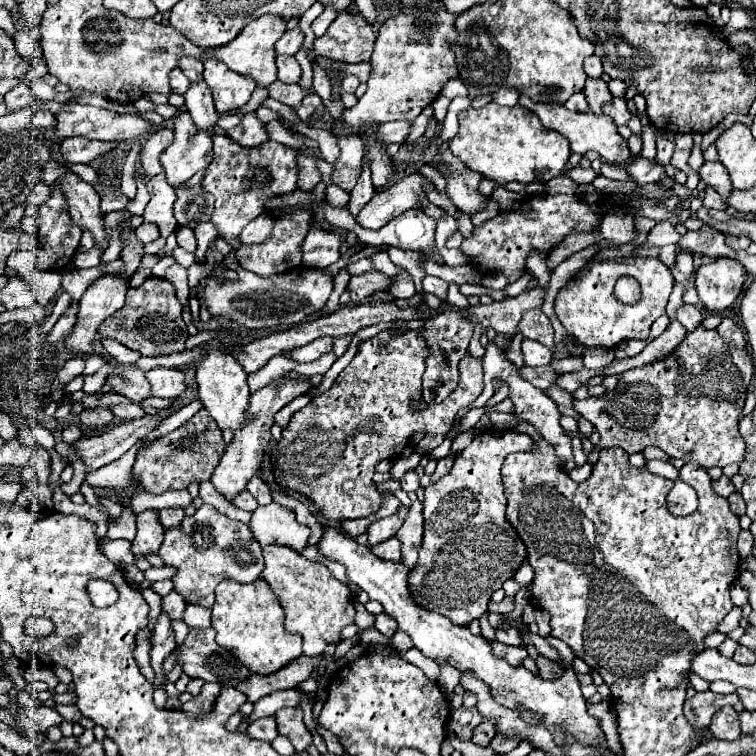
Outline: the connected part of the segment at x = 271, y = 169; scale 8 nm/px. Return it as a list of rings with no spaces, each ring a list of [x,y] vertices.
[[[213,135],[213,161],[207,167],[207,175],[201,185],[203,191],[215,197],[215,211],[211,223],[217,229],[217,237],[231,245],[231,251],[237,251],[239,235],[243,227],[263,213],[263,205],[281,193],[291,193],[297,189],[297,167],[295,167],[295,149],[285,147],[277,141],[255,147],[253,151],[243,151],[237,143],[231,143],[225,135]]]

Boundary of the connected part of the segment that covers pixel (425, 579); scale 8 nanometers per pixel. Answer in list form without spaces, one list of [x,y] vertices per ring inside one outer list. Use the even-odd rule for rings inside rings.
[[[483,431],[475,435],[473,443],[455,457],[453,469],[449,475],[425,489],[423,501],[423,521],[425,533],[419,551],[417,565],[409,573],[409,591],[415,603],[423,609],[437,611],[449,617],[455,625],[469,625],[473,619],[479,619],[485,613],[485,607],[491,599],[491,591],[501,589],[501,585],[515,575],[519,565],[525,561],[527,551],[515,529],[505,519],[505,493],[501,481],[501,463],[513,451],[533,451],[535,441],[529,435],[519,435],[507,431],[503,435],[493,431]]]

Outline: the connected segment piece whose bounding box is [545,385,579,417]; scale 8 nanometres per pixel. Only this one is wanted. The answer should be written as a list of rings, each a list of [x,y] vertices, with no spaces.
[[[551,385],[547,391],[545,391],[553,401],[555,401],[555,405],[559,407],[559,413],[561,415],[569,415],[569,417],[579,417],[579,415],[575,415],[575,411],[571,411],[571,401],[573,401],[573,397],[571,397],[571,393],[567,393],[567,391],[563,391],[561,387],[557,387],[557,385]]]

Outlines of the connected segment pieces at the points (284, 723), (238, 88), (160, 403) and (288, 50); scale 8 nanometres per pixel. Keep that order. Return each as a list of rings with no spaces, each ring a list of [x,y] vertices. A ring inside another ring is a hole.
[[[287,707],[283,711],[277,711],[275,721],[279,735],[285,735],[293,743],[297,753],[305,751],[311,745],[313,737],[303,723],[303,711],[299,707]]]
[[[205,65],[203,81],[211,87],[219,113],[243,107],[255,89],[253,81],[233,73],[227,65]]]
[[[149,397],[145,399],[145,401],[142,401],[139,403],[139,406],[142,408],[151,406],[156,409],[164,409],[169,408],[175,403],[175,399],[162,399],[158,397]]]
[[[299,27],[287,29],[283,37],[277,41],[277,47],[275,47],[277,55],[295,55],[301,49],[303,39],[305,39],[305,33]]]

